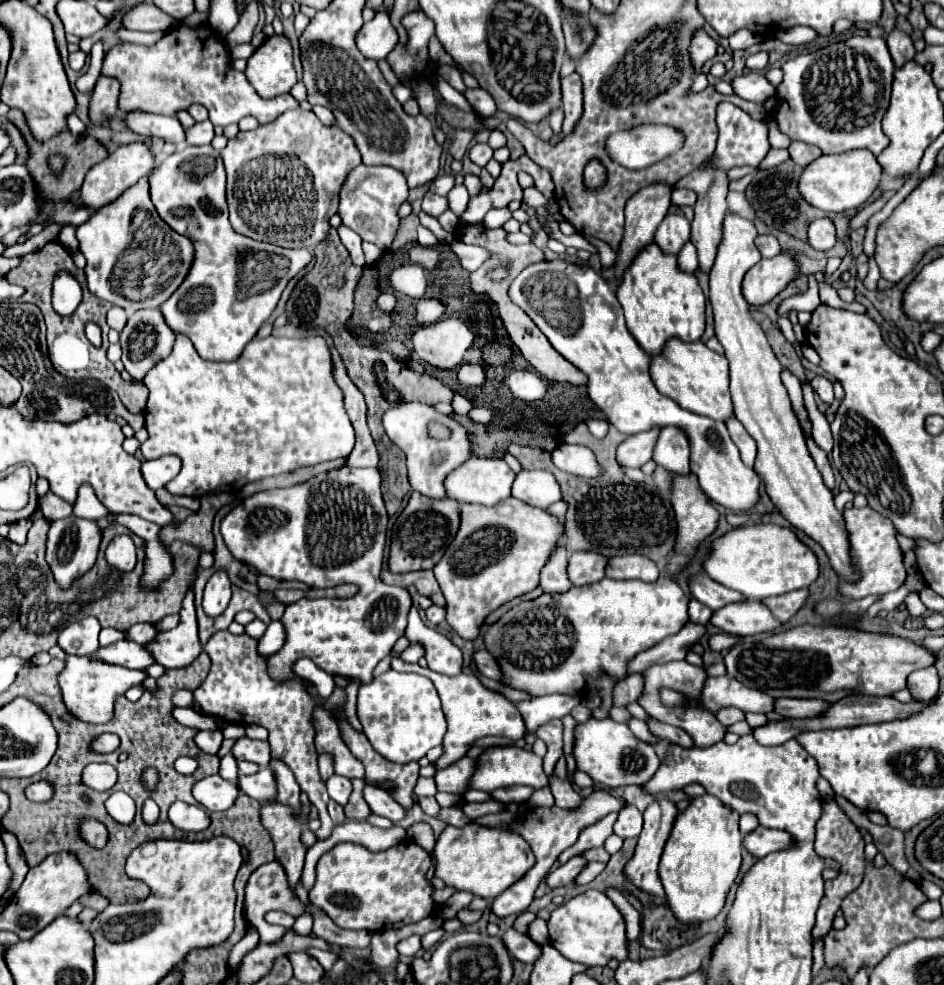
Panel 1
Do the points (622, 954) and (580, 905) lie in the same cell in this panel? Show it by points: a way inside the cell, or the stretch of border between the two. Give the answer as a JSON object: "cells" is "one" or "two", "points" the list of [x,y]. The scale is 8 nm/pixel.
{"cells":"one","points":[[613,944],[599,929]]}

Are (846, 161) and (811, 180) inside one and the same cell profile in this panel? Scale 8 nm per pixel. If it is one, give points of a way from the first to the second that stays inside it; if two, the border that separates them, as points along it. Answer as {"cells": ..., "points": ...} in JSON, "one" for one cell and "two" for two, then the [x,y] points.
{"cells":"one","points":[[832,175]]}

